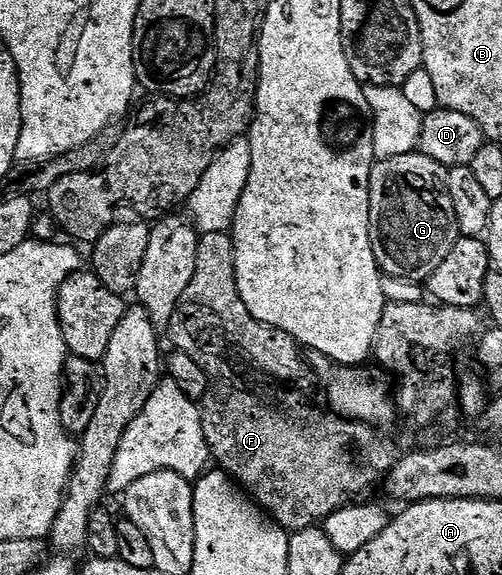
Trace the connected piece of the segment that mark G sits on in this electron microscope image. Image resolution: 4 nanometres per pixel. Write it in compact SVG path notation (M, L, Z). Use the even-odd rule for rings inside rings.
M415 151L408 155L396 155L387 161L375 160L370 176L370 238L374 244L378 268L387 278L429 282L436 267L448 259L448 251L456 247L459 236L456 211L446 186L446 173L444 167L436 163L436 159L427 153Z

